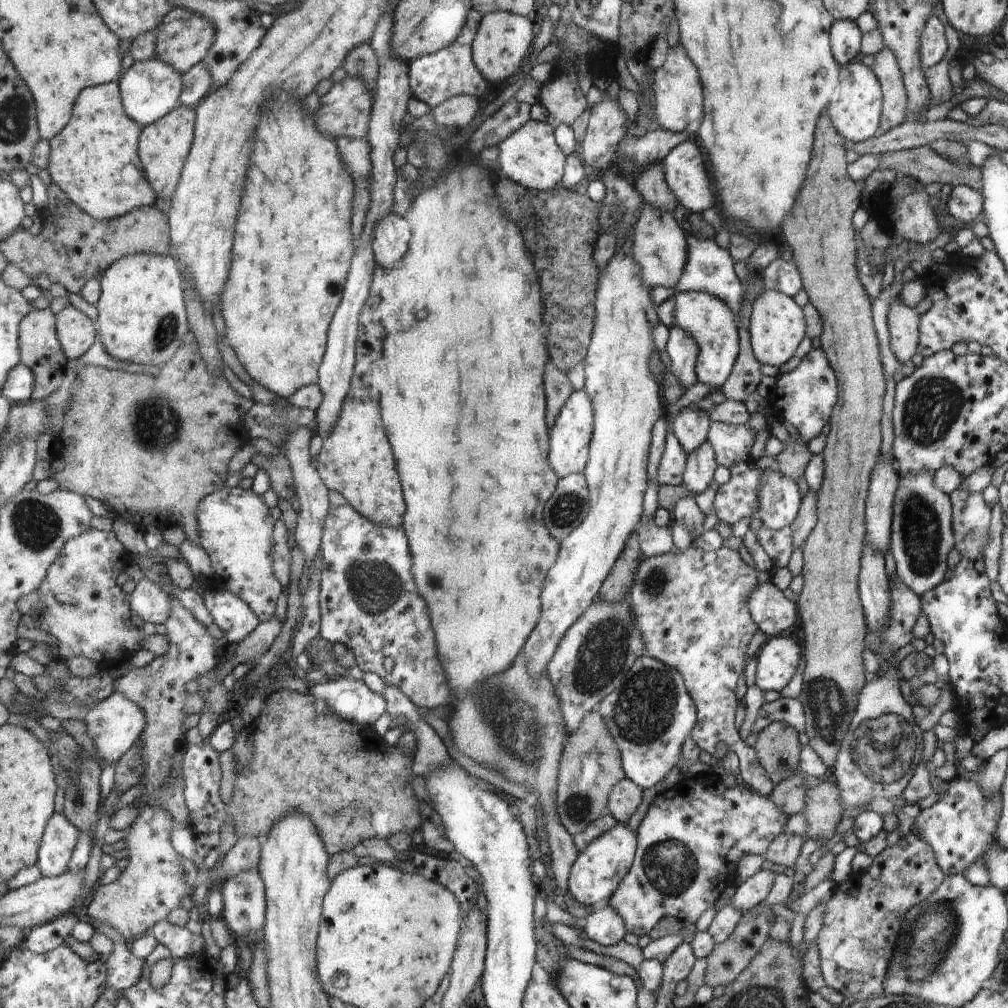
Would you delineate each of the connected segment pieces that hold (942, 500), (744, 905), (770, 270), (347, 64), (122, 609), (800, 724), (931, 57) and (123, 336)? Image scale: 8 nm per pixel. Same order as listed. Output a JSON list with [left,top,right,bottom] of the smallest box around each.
[[890,472,954,598],[731,869,774,913],[761,257,803,297],[343,44,379,96],[34,529,170,666],[752,697,806,733],[921,16,948,72],[96,254,191,368]]

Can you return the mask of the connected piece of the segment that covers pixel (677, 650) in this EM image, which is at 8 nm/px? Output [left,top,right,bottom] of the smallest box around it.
[629,545,774,796]

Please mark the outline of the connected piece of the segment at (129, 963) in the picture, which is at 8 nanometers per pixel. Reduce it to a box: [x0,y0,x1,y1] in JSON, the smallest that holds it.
[86,914,146,995]

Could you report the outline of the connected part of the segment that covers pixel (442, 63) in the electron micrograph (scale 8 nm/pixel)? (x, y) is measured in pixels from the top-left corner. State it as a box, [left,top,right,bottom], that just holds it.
[408,9,488,107]

